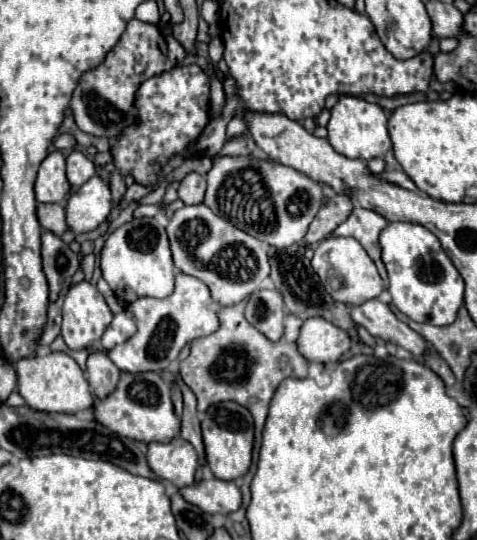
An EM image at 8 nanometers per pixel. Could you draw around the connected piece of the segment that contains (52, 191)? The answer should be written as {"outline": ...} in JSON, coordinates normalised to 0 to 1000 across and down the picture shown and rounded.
{"outline":[[[111,280],[82,309],[73,335],[73,361],[82,376],[136,376],[145,361],[145,335],[136,324],[136,291],[128,280]]]}

